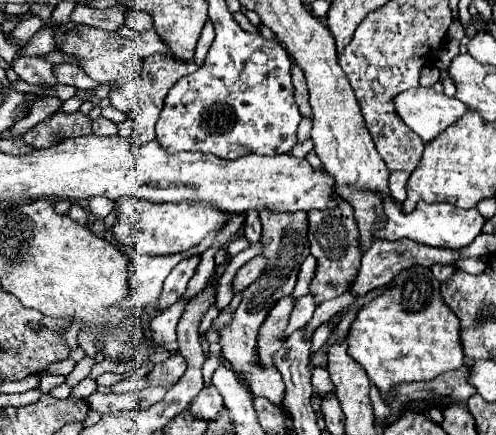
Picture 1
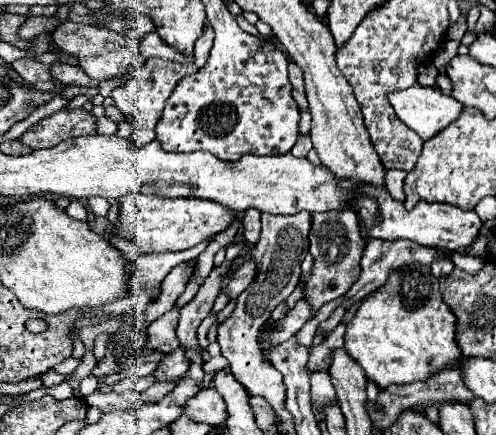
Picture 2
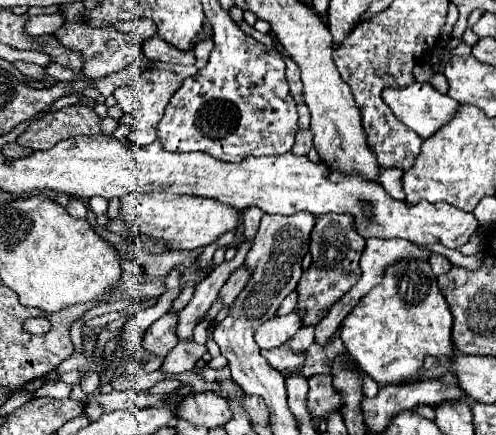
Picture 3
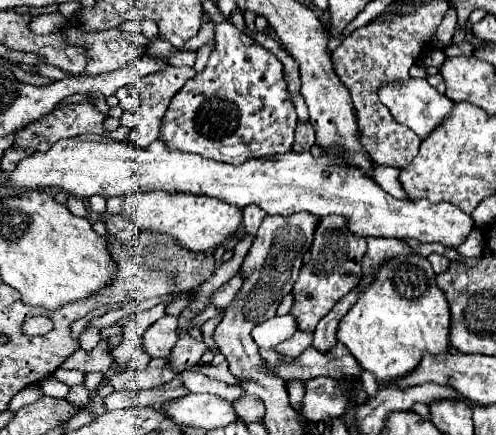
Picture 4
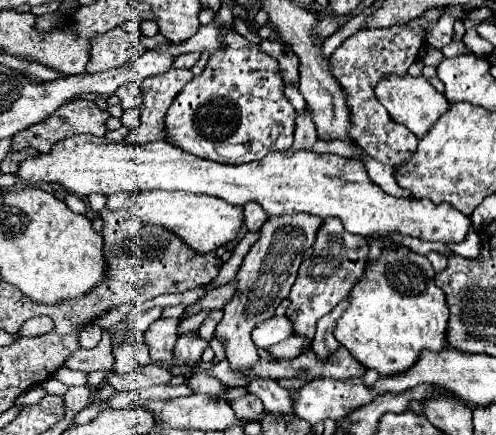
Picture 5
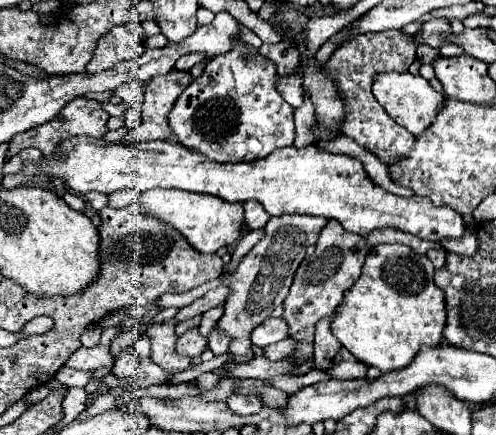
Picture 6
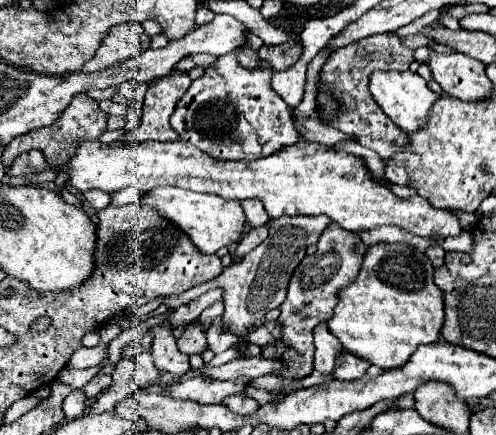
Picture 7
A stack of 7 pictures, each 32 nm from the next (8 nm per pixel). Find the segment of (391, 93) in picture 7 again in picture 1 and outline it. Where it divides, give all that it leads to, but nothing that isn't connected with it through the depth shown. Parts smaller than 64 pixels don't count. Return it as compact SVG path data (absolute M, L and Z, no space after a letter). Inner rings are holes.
M416 88L402 92L394 100L400 118L424 140L432 142L448 126L468 112L468 106L458 98L448 98L434 88Z

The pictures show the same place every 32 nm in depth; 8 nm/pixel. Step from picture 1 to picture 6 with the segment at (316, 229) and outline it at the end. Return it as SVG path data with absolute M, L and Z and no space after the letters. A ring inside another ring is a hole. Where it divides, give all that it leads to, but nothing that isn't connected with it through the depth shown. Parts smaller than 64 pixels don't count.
M330 220L322 228L320 238L316 242L316 252L312 254L312 258L306 258L300 264L300 268L296 272L296 280L284 302L282 318L290 326L290 336L300 342L294 358L312 356L312 352L314 352L312 340L314 340L316 322L324 316L330 316L336 310L336 306L342 302L344 294L360 278L366 256L368 256L368 244L362 236L352 236L350 232L344 232L344 228L340 228L340 222L336 222L336 220Z

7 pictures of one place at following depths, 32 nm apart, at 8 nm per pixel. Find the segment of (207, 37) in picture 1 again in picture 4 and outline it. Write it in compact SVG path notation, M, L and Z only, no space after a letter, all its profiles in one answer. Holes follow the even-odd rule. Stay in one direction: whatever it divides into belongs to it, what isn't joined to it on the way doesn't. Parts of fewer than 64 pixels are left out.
M204 45L199 50L196 51L197 59L193 66L194 69L196 70L196 73L202 72L202 70L204 70L208 62L209 55L212 50L213 50L212 46Z

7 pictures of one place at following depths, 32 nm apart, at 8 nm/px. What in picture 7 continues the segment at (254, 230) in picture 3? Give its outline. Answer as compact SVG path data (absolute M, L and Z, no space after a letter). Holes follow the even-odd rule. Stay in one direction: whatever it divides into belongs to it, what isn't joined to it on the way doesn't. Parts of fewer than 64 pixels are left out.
M244 200L242 208L244 208L250 228L260 228L270 220L270 216L264 212L264 206L258 200Z

